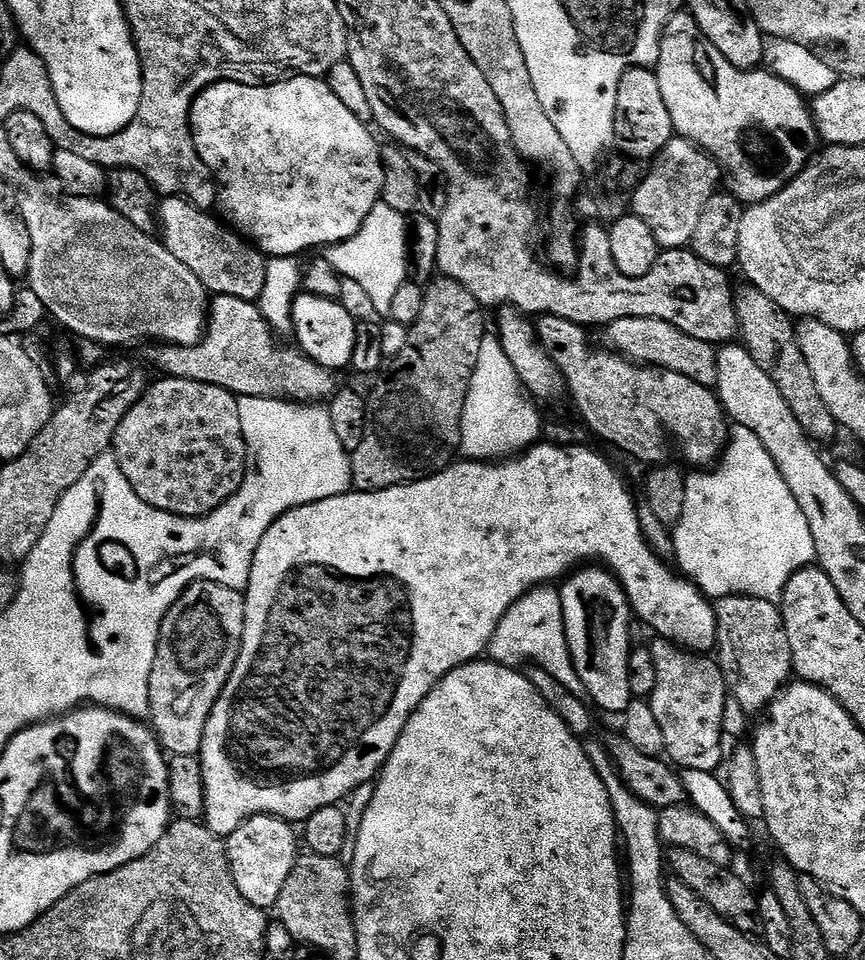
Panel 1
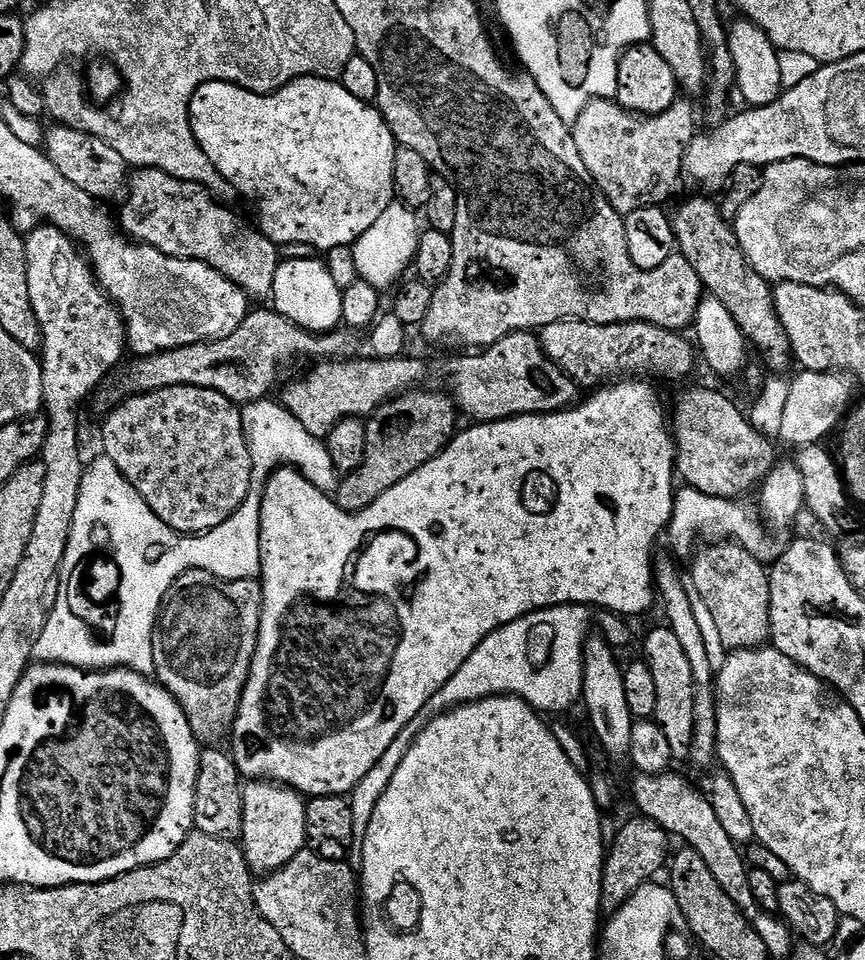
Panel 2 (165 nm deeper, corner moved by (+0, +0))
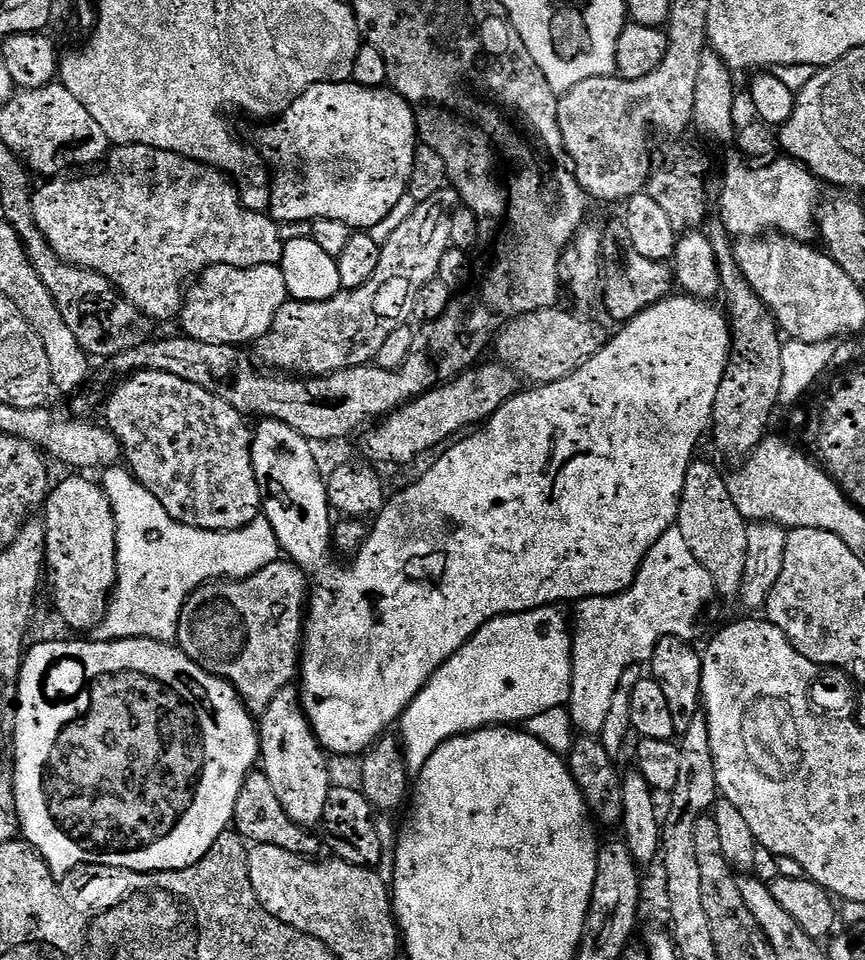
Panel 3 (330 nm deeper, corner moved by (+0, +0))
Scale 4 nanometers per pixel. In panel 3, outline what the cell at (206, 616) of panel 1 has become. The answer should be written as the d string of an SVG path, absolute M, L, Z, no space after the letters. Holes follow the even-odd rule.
M287 558L244 580L203 584L182 606L175 643L202 670L231 684L249 715L262 717L276 695L297 679L309 592L308 577Z

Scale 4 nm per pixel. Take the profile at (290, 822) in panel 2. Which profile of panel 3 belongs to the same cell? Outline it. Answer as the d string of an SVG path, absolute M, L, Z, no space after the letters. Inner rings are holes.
M291 687L280 691L274 702L266 706L266 714L258 720L258 731L258 764L266 778L270 778L270 787L282 804L282 810L305 830L311 829L311 824L319 825L334 780L328 777L329 757L316 740L314 730L308 725L308 718L304 715L302 701Z

